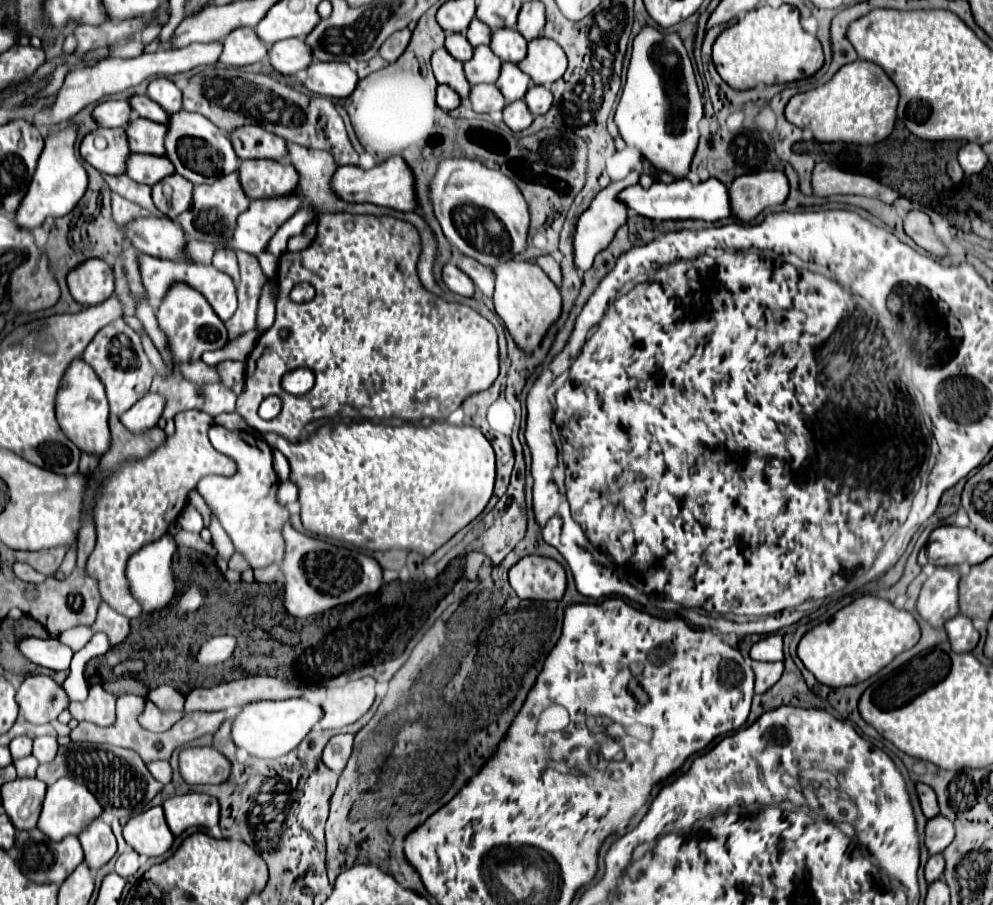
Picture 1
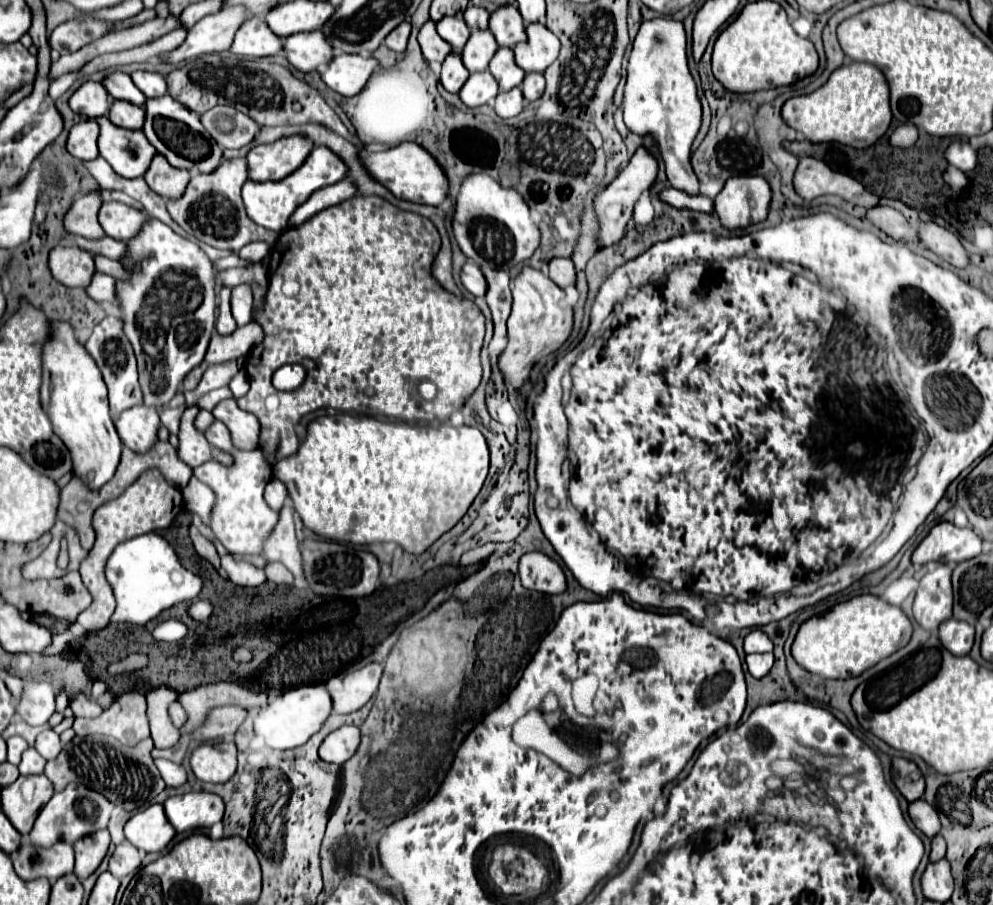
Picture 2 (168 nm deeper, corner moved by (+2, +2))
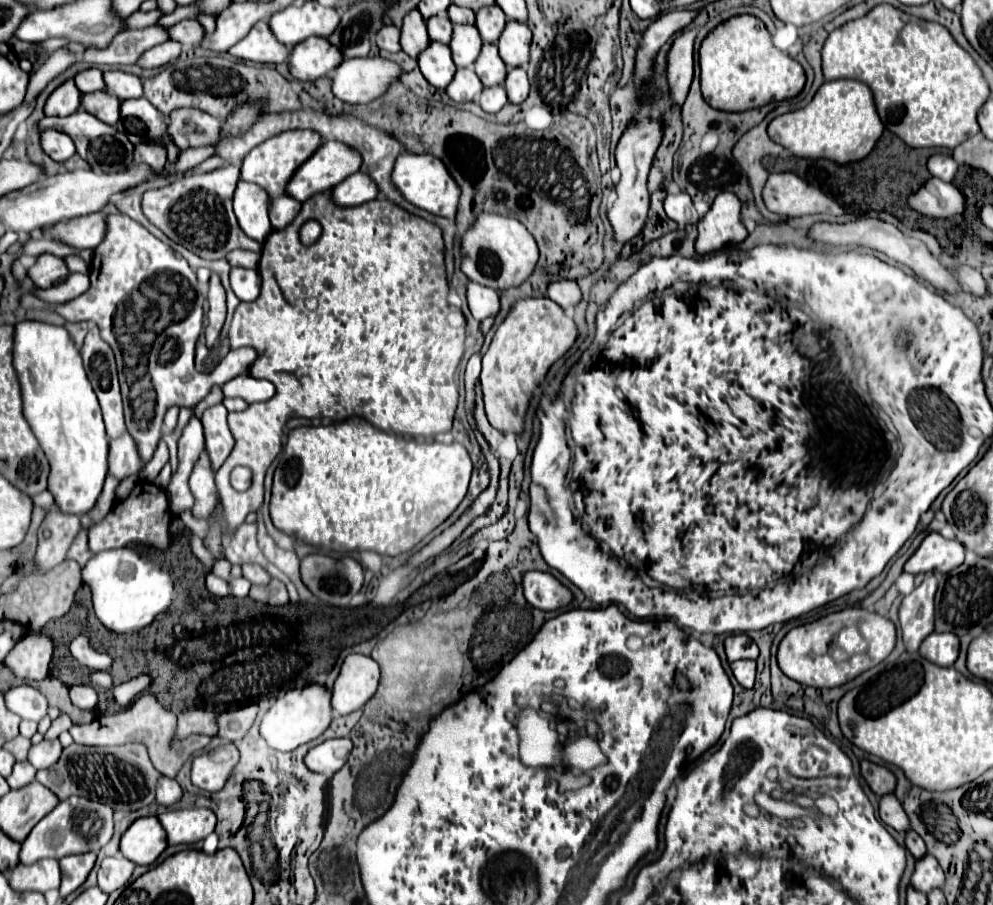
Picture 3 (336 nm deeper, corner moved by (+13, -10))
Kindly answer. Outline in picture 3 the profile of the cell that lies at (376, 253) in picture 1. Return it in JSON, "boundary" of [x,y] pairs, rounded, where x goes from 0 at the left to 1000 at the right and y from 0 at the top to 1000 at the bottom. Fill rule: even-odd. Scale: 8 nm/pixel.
{"boundary":[[[333,210],[329,212],[319,212],[317,217],[313,217],[311,221],[307,221],[303,225],[301,239],[297,239],[297,243],[287,250],[285,254],[273,254],[265,276],[263,276],[263,287],[261,287],[261,301],[263,301],[263,325],[259,331],[255,334],[243,334],[235,347],[233,360],[231,360],[231,373],[233,373],[233,385],[243,385],[243,382],[255,382],[259,387],[259,391],[263,391],[255,404],[253,404],[253,415],[257,418],[267,418],[271,422],[277,424],[279,433],[273,442],[269,444],[261,444],[261,446],[251,446],[249,453],[245,455],[233,455],[231,457],[231,473],[237,486],[237,495],[233,497],[233,504],[227,508],[227,513],[219,519],[217,524],[217,535],[223,548],[223,555],[227,559],[227,581],[229,588],[233,588],[233,583],[239,583],[241,579],[247,577],[247,570],[251,566],[257,566],[263,555],[265,555],[265,526],[267,519],[271,517],[271,513],[275,510],[275,506],[283,499],[283,480],[285,480],[285,471],[291,462],[295,460],[307,460],[307,462],[337,462],[337,464],[345,464],[353,457],[366,460],[368,464],[372,464],[378,473],[386,475],[386,477],[400,477],[400,480],[412,480],[412,482],[440,482],[444,477],[452,477],[454,469],[456,469],[456,457],[460,451],[460,424],[456,420],[458,409],[462,404],[462,398],[466,393],[466,378],[468,378],[468,349],[464,343],[458,340],[450,334],[452,327],[452,312],[450,312],[450,301],[448,301],[448,270],[446,270],[446,256],[440,248],[430,245],[428,241],[422,241],[418,236],[408,234],[404,228],[396,225],[394,221],[382,219],[382,221],[372,221],[368,225],[362,228],[339,228],[333,219]],[[311,241],[319,241],[325,250],[325,259],[323,263],[313,270],[313,272],[305,272],[301,267],[301,252],[303,248],[307,248],[307,243]],[[317,327],[321,331],[321,338],[317,343],[309,343],[307,340],[307,329]],[[237,515],[251,515],[255,522],[255,535],[251,541],[247,544],[237,544],[231,537],[231,522]]]}

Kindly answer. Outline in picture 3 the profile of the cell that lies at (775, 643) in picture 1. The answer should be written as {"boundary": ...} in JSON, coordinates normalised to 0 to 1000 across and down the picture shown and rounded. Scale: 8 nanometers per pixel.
{"boundary":[[[738,701],[730,705],[730,723],[734,731],[760,729],[764,725],[764,716],[752,701]]]}

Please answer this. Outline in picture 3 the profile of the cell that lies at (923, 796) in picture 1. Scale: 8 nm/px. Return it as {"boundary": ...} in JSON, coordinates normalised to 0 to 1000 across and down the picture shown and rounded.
{"boundary":[[[867,840],[867,857],[883,880],[901,873],[901,857],[891,846],[883,846],[875,840]]]}

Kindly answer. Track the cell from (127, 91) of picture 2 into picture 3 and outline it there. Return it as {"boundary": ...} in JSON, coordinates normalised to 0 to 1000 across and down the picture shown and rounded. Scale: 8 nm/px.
{"boundary":[[[90,75],[90,77],[78,80],[78,84],[76,84],[76,95],[80,97],[80,102],[96,102],[96,99],[106,99],[102,77],[98,77],[98,75]]]}

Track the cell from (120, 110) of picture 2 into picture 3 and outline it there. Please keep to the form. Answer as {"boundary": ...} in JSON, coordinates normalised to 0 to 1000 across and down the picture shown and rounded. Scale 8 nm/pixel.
{"boundary":[[[92,102],[92,106],[84,104],[82,119],[108,137],[116,137],[120,133],[120,110],[116,110],[110,102]]]}

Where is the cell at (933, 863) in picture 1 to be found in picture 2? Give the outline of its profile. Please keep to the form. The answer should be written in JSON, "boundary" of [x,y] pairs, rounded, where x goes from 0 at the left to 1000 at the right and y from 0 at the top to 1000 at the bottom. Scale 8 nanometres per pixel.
{"boundary":[[[943,924],[943,926],[939,928],[937,952],[945,952],[945,950],[949,950],[949,948],[951,948],[951,944],[953,944],[953,930],[951,930],[951,926],[949,926],[949,924]]]}

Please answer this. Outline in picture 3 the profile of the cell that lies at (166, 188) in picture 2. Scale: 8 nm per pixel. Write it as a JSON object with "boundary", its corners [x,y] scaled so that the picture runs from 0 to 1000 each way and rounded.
{"boundary":[[[138,159],[136,179],[146,179],[152,186],[162,188],[168,181],[168,170],[164,168],[164,159]]]}

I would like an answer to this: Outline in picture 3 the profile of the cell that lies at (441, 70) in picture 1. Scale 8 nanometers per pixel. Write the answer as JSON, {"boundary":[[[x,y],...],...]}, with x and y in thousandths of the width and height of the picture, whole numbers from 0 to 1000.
{"boundary":[[[420,9],[412,11],[406,20],[406,29],[404,29],[404,53],[420,64],[422,57],[426,53],[430,53],[432,49],[432,40],[430,40],[430,29],[428,29],[428,22],[424,18],[424,13]]]}

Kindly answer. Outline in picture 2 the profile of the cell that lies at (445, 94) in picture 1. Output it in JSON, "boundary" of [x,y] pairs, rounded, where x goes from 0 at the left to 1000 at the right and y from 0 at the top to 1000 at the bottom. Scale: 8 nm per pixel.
{"boundary":[[[455,57],[455,60],[447,66],[447,71],[445,71],[445,80],[443,80],[443,91],[445,91],[445,95],[447,95],[451,102],[461,104],[463,97],[467,95],[467,91],[471,88],[471,84],[473,84],[473,80],[467,75],[467,71],[465,71],[465,66],[463,66],[463,60]]]}

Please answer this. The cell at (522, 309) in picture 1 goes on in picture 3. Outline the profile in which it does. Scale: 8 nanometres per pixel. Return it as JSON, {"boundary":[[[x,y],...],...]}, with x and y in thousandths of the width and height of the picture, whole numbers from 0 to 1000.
{"boundary":[[[553,329],[521,331],[513,349],[501,362],[492,387],[486,391],[484,431],[488,438],[488,455],[496,473],[503,477],[525,480],[533,442],[551,415],[557,400],[561,400],[581,376],[581,360],[577,351],[569,349],[567,340]]]}

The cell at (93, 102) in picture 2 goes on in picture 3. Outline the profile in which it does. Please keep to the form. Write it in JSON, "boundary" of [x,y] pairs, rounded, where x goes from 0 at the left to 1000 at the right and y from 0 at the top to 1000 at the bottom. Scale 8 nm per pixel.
{"boundary":[[[65,88],[47,108],[47,113],[45,113],[45,126],[47,128],[69,128],[80,117],[82,117],[82,102],[74,93],[74,88]]]}

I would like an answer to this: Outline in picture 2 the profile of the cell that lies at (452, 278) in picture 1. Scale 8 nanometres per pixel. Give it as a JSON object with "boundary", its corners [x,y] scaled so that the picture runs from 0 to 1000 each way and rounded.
{"boundary":[[[467,292],[465,298],[463,298],[463,312],[465,316],[477,325],[477,327],[487,327],[489,325],[489,309],[483,301],[483,296],[479,292]]]}

